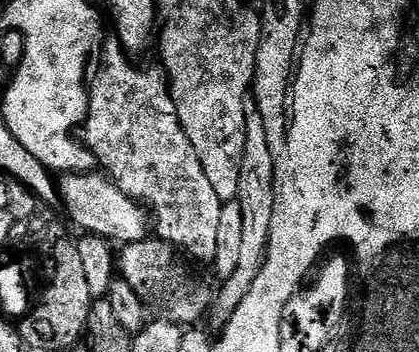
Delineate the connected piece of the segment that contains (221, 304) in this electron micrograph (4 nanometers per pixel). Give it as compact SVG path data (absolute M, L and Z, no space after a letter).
M248 101L244 105L246 115L246 149L242 153L242 173L238 177L238 193L236 199L242 209L242 245L238 265L229 279L223 280L220 292L215 292L210 303L210 320L216 329L223 329L230 321L230 317L242 305L246 293L250 293L250 285L254 285L254 277L264 264L264 254L268 248L270 237L270 221L276 200L276 186L274 185L274 163L270 157L270 145L266 141L266 129L262 125L260 116L256 114L255 102Z

